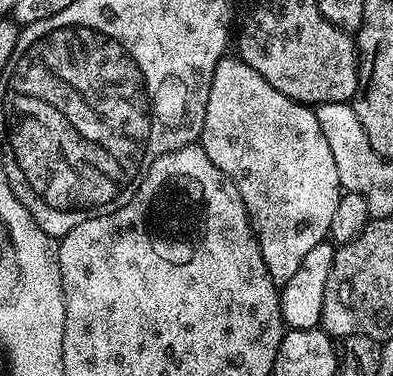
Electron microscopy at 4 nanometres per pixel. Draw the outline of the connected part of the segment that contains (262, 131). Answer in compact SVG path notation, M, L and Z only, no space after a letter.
M228 54L224 56L221 62L217 62L217 70L213 70L213 86L209 86L209 106L205 110L205 122L203 123L203 135L201 137L201 146L205 154L209 154L209 162L221 170L237 186L237 194L241 194L241 202L245 202L247 217L251 219L251 229L255 231L255 240L261 250L261 258L269 270L269 274L274 278L276 285L282 286L293 278L293 273L299 269L301 262L305 259L305 254L313 250L313 246L324 243L328 239L333 222L333 213L337 211L337 202L341 195L339 179L337 178L337 162L333 162L333 154L329 151L329 142L325 139L325 134L321 134L321 122L317 122L315 108L299 104L293 98L281 94L281 90L273 90L253 66L249 66L244 60Z

